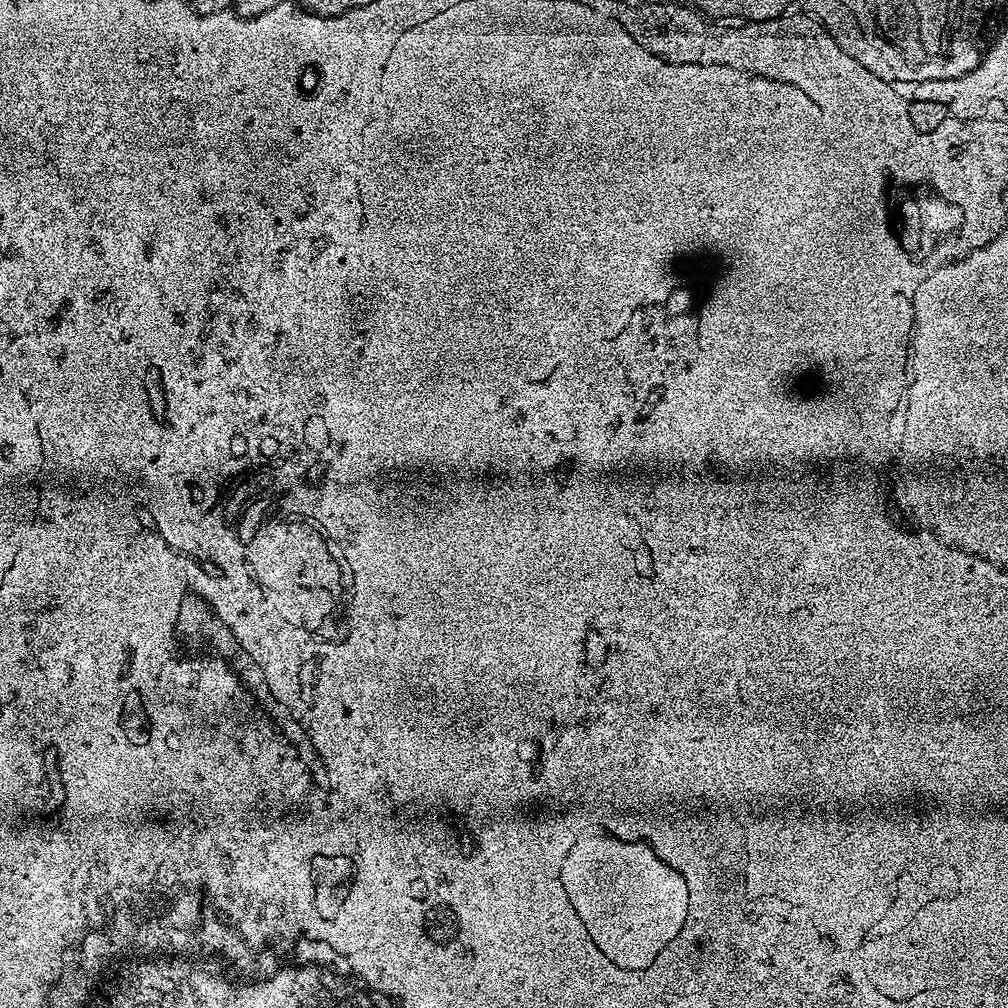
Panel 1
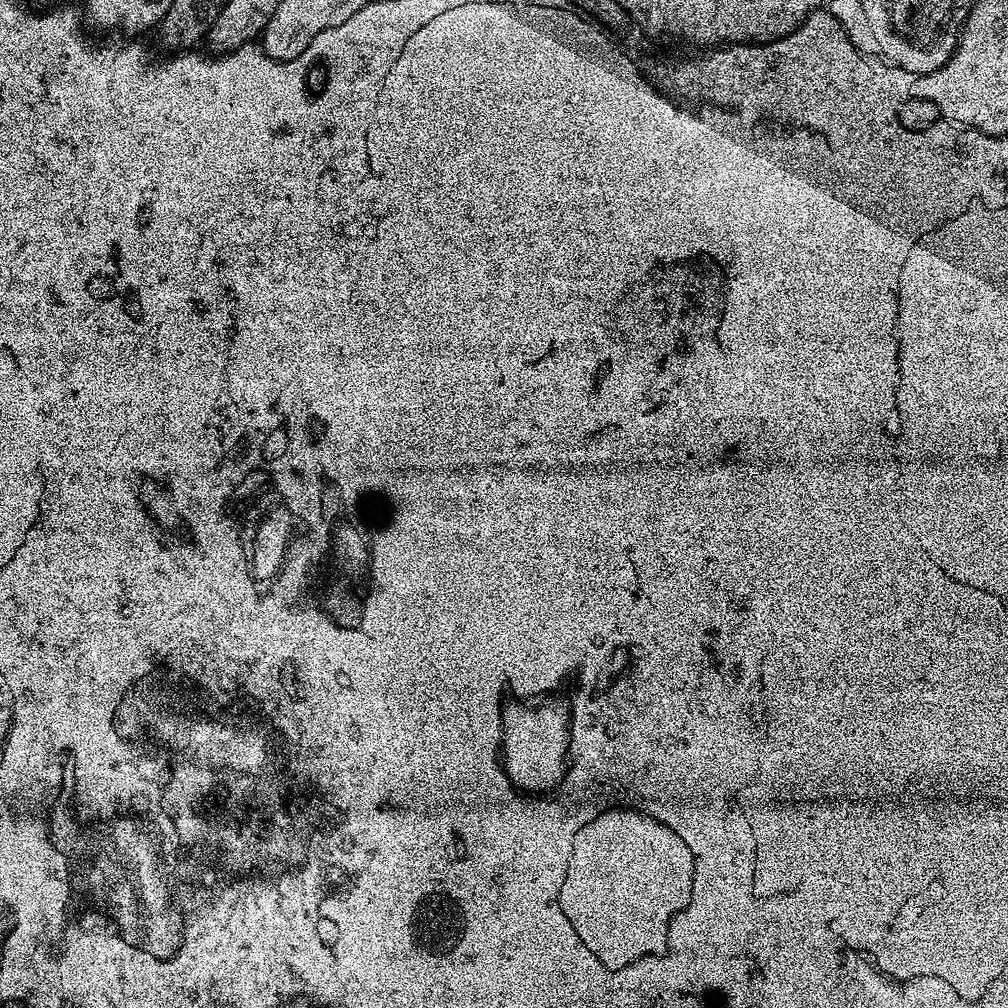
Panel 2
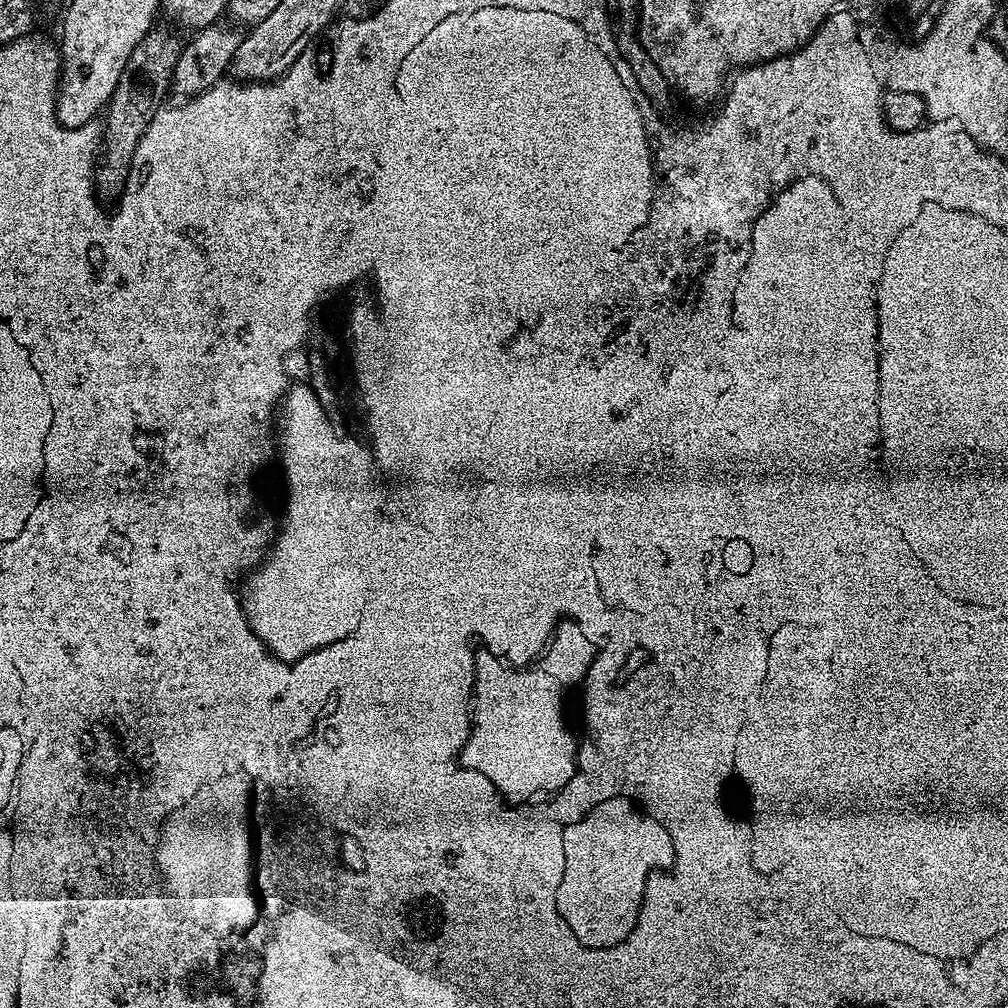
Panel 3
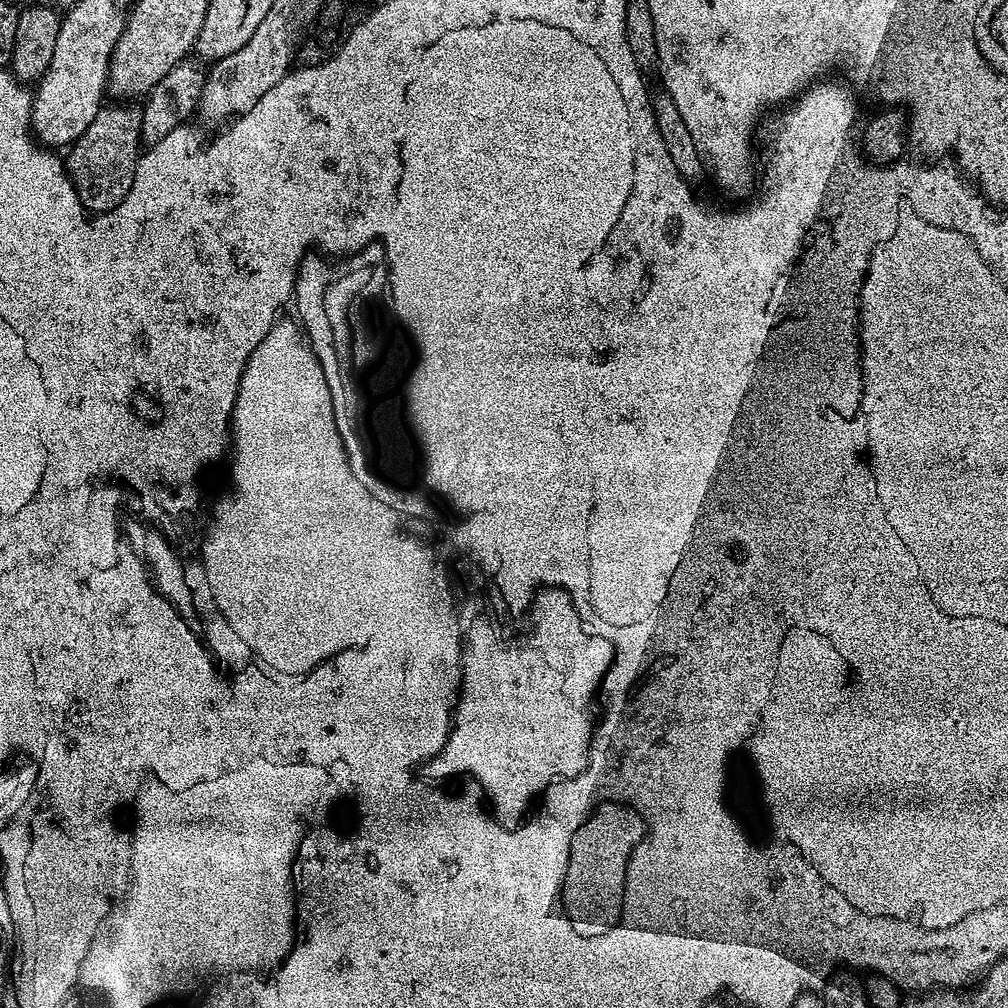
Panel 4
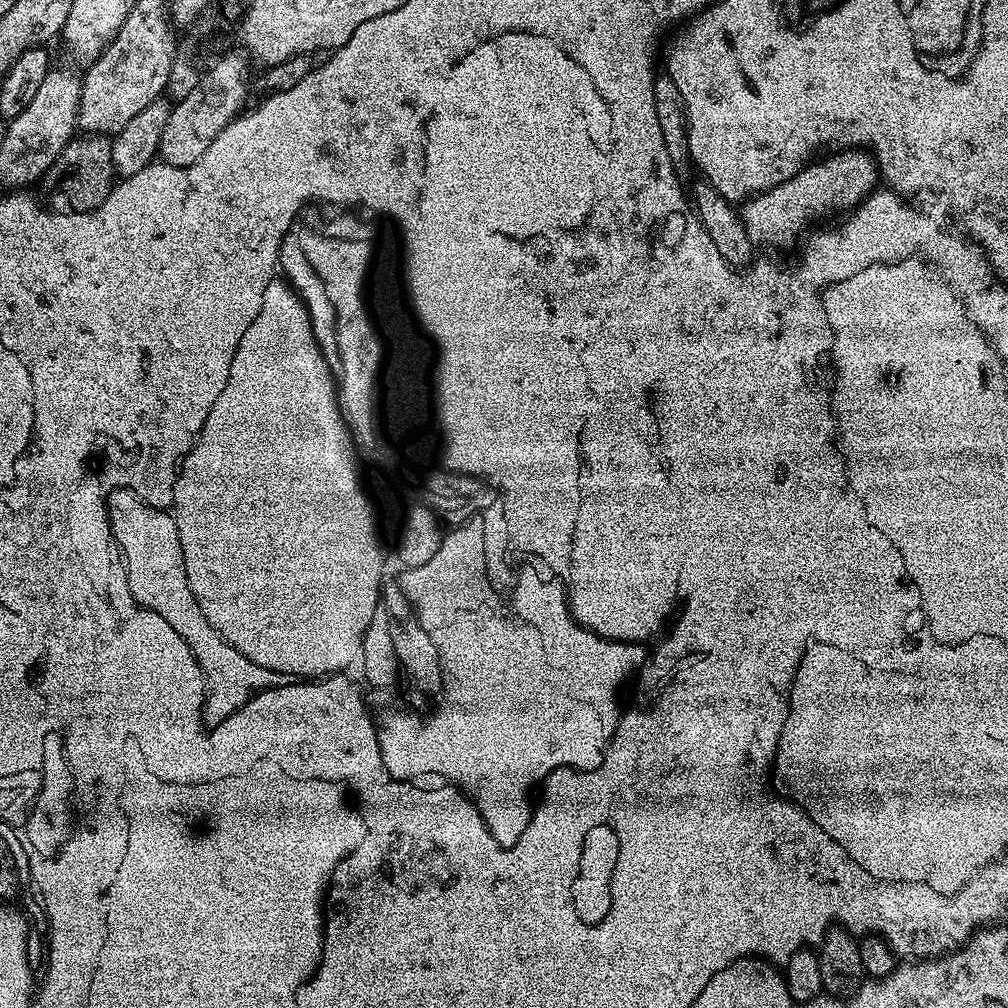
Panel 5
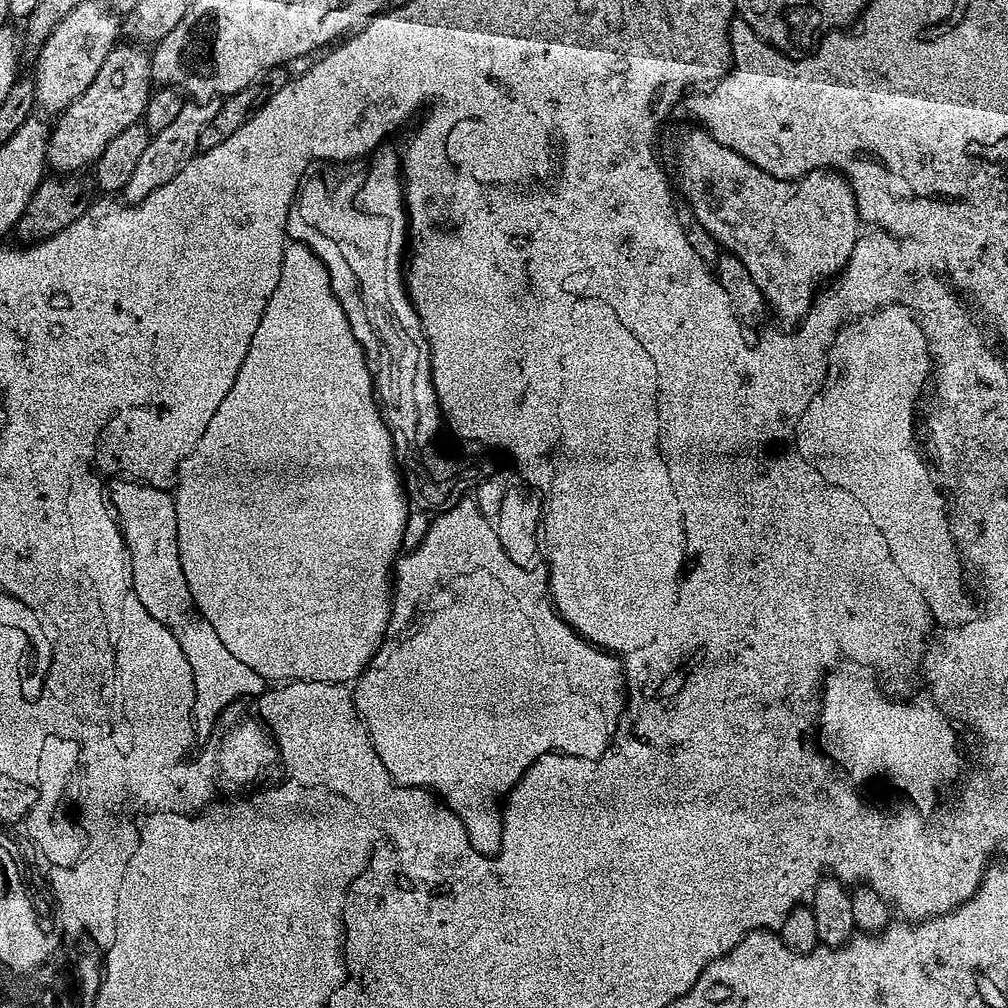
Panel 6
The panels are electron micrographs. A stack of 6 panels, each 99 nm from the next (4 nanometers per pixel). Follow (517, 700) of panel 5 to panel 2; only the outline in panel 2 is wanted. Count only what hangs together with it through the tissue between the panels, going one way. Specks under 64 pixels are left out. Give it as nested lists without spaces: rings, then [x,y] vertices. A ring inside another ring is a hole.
[[[508,708],[508,765],[504,772],[512,772],[520,780],[519,791],[525,794],[544,794],[555,789],[564,779],[568,759],[568,730],[570,720],[565,713],[532,712],[532,708]]]

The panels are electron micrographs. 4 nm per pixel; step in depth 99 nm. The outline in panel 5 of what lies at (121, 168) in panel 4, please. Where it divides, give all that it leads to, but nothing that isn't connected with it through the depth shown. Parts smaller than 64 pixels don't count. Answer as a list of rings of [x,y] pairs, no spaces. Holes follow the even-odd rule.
[[[104,134],[77,135],[58,154],[54,166],[42,177],[52,192],[57,192],[65,200],[69,209],[77,212],[93,212],[112,192],[112,186],[117,179],[116,167],[112,161],[112,140]]]

